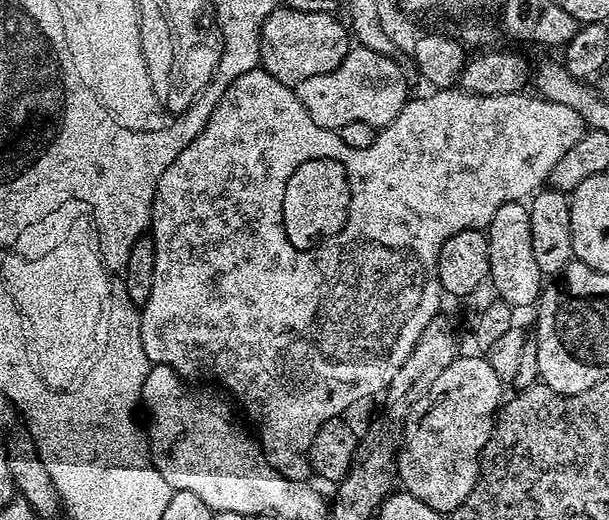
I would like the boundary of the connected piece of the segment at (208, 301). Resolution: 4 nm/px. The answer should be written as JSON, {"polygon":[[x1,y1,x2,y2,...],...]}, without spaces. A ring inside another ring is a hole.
{"polygon":[[257,67,246,71,246,75,238,75,238,79,230,83,218,107,214,107,203,131,184,148,178,159,174,159,174,163,170,163,170,167,166,167,166,171,162,171,162,179,158,179,150,226,150,236,156,252,154,287,150,287,150,299,146,299,140,309,142,347,146,347,146,355,152,365,170,367,185,379,192,379,195,373,201,373,212,381,221,381,240,400,241,407,256,424,254,433,268,464,291,481,309,480,310,466,305,455,310,451,314,435,318,435,322,423,337,420,351,405,356,405,375,393,376,396,383,394,390,379,394,379,398,367,406,363,406,355,414,351,414,343,418,343,430,319,434,319,441,312,442,290,436,264,442,251,442,243,446,243,450,235,458,235,458,231,487,230,490,219,494,219,494,211,498,211,502,203,527,202,533,194,545,188,550,171,554,171,554,163,558,163,558,159,562,159,562,155,566,155,566,151,570,151,574,143,581,141,586,132,584,117,574,111,574,107,545,101,539,95,527,97,527,92,524,91,510,95,479,97,473,93,465,93,459,87,453,87,438,89,429,94,429,97,413,96,409,99,400,114,377,132,376,141,370,143,366,151,354,151,346,147,346,143,342,143,337,130,318,127,318,123,314,123,314,119,306,115,306,107,302,107,293,86,278,83,274,75],[318,159,337,160,345,168,349,181,348,218,344,229,335,237,329,238,314,249,296,250,287,241,283,226,283,199,287,180,302,163]]}

